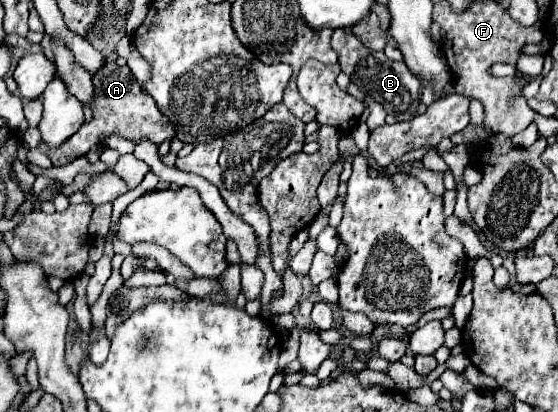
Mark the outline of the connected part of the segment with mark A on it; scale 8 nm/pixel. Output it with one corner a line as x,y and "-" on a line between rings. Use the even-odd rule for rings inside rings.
106,60
104,66
92,76
92,84
94,84
94,102
90,104
92,121
84,123
72,138
68,138
56,150
48,150
40,142
40,150
50,156
52,166
70,164
72,160
84,156
94,146
100,146
100,140
112,134
122,136
134,144
138,144
140,140
150,140
156,146
174,138
174,128
170,126
170,122
166,122
166,116
160,114
156,102
142,90
142,86
138,86
138,80
130,74
128,66
118,66
114,60

